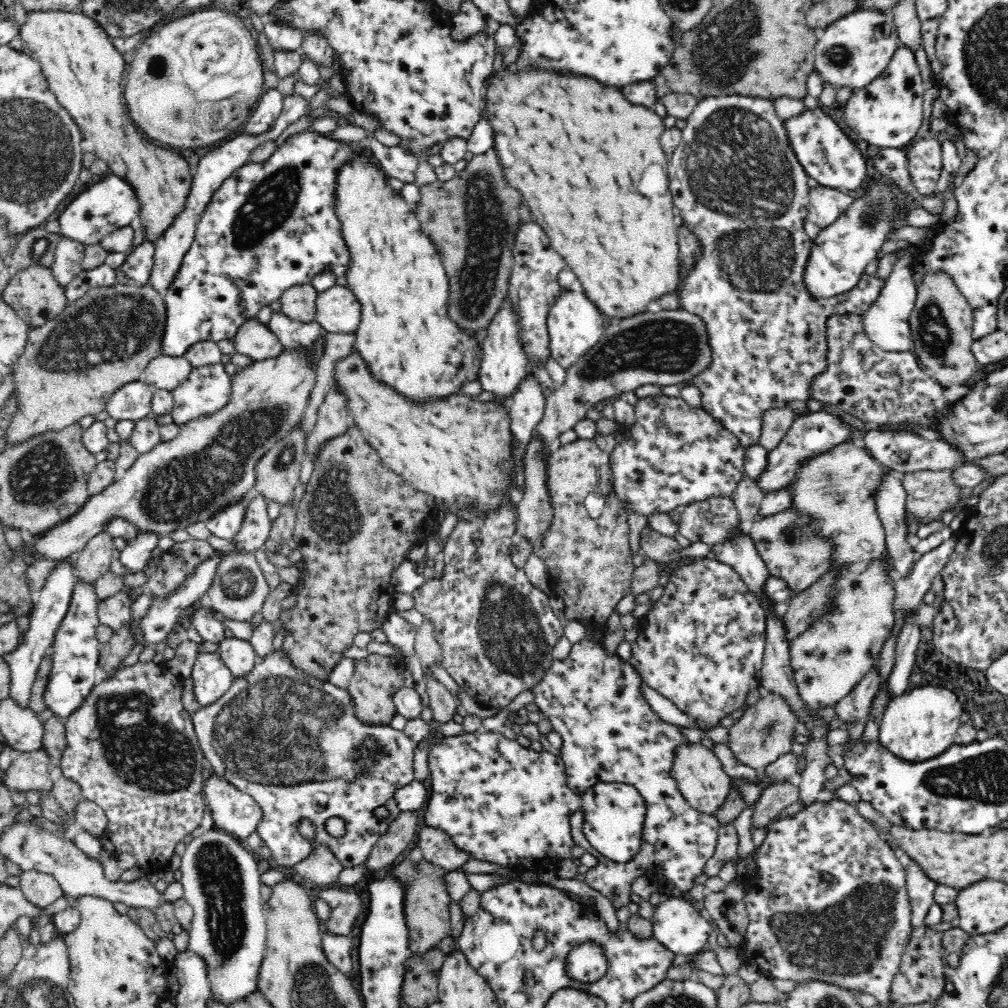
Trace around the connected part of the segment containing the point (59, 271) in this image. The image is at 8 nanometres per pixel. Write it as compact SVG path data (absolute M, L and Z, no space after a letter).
M61 235L50 270L62 286L66 286L81 270L85 244Z

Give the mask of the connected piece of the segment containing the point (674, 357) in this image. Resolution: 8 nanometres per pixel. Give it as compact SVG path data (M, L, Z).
M687 310L644 311L630 318L611 320L601 340L590 348L590 351L584 354L576 364L566 370L564 384L557 387L556 391L545 399L543 417L535 428L535 434L543 444L543 449L539 452L540 459L547 461L550 444L559 438L560 434L572 429L579 420L584 419L586 410L594 408L596 403L613 396L623 397L625 393L635 391L646 384L656 384L660 387L681 386L684 379L704 371L712 360L710 356L712 355L710 355L704 323L698 315L690 314Z

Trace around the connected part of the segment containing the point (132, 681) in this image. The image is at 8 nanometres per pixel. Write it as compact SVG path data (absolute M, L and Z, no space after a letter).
M138 661L131 666L117 669L112 677L96 684L77 710L65 718L67 744L60 760L61 771L66 777L78 782L85 799L98 804L102 808L102 811L104 811L104 815L108 819L108 826L103 837L105 847L115 856L124 853L132 855L136 859L137 866L145 869L151 866L155 867L160 864L166 864L170 861L176 844L180 840L183 840L186 834L192 833L199 826L207 805L203 788L208 766L204 760L205 755L195 736L193 722L182 707L182 703L180 703L180 692L182 692L182 679L174 676L166 664L158 665L152 663L152 661L145 663Z

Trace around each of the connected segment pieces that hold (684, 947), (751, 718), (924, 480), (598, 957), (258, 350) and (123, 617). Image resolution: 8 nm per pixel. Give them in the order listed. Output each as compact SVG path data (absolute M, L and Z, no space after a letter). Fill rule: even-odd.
M665 894L666 899L662 899L654 907L652 914L652 933L653 938L662 942L672 953L690 954L696 953L707 943L709 934L712 931L712 925L708 921L703 910L698 909L690 899L683 896Z
M765 692L754 704L737 714L737 720L727 729L726 746L732 752L736 764L744 764L761 772L792 750L792 734L797 718L781 696Z
M918 471L900 474L902 486L907 494L906 510L912 512L927 523L931 520L940 520L941 513L954 504L958 494L962 492L951 481L951 472Z
M584 944L568 954L566 973L572 978L584 983L597 981L606 972L607 962L602 951L592 945Z
M248 320L235 335L234 353L242 354L252 362L266 361L280 357L283 347L278 338L256 320Z
M127 590L118 592L108 598L98 599L99 621L106 626L110 626L114 631L129 624L132 614L133 600Z

